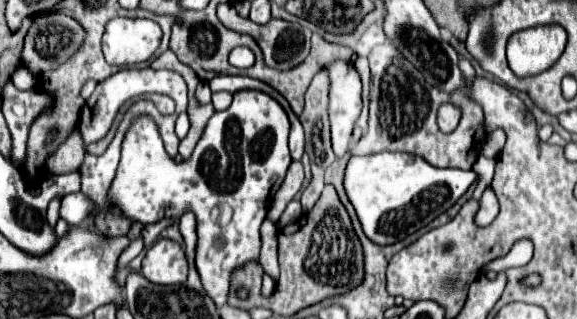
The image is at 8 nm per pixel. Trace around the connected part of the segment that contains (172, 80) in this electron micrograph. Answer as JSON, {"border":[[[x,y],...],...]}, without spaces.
{"border":[[[125,68],[117,74],[113,74],[111,78],[107,78],[105,82],[99,82],[97,88],[95,88],[95,94],[83,106],[83,112],[81,112],[81,118],[79,118],[79,128],[81,128],[81,134],[83,134],[85,146],[105,138],[107,132],[111,130],[113,120],[117,118],[121,106],[129,100],[135,100],[135,98],[143,96],[143,94],[167,94],[179,106],[175,110],[175,116],[181,114],[181,112],[187,112],[189,90],[187,90],[187,84],[185,84],[181,74],[177,74],[173,70],[153,70],[153,68],[133,68],[133,70],[129,70],[129,68]]]}

